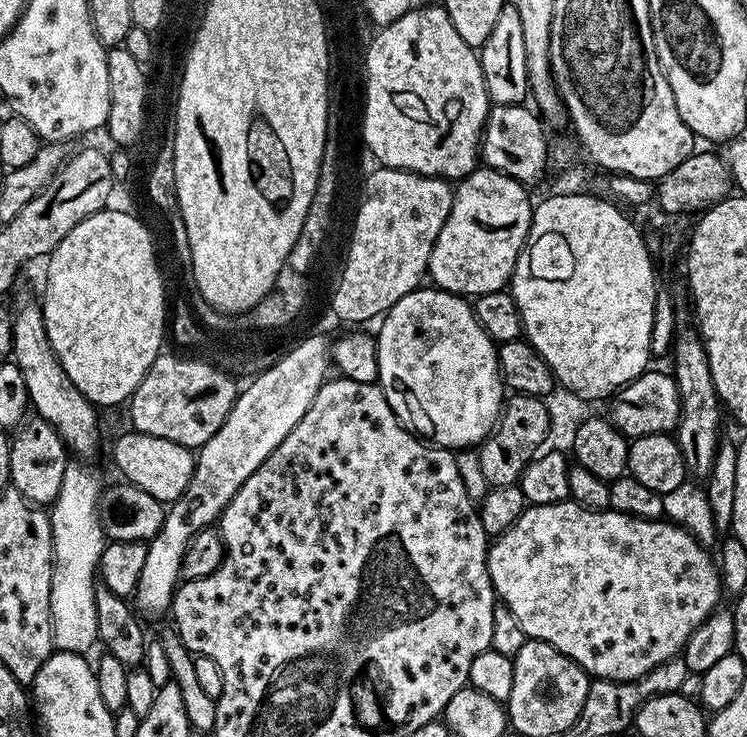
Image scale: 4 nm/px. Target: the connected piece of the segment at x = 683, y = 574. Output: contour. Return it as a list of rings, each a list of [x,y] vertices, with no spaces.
[[[570,498],[558,501],[557,504],[533,504],[525,508],[523,514],[502,535],[491,541],[488,550],[488,576],[497,597],[518,618],[525,637],[541,640],[566,654],[579,668],[583,668],[589,677],[602,680],[637,680],[650,670],[654,670],[667,660],[675,660],[684,651],[684,644],[706,622],[710,613],[721,607],[722,585],[717,561],[709,549],[703,548],[685,528],[669,522],[667,519],[643,520],[630,514],[605,510],[592,512],[576,504]]]

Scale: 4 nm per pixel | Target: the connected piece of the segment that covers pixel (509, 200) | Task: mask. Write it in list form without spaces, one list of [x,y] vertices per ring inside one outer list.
[[[477,166],[471,173],[455,185],[452,193],[450,214],[434,242],[434,250],[428,259],[427,275],[432,276],[431,283],[444,292],[453,292],[455,296],[475,298],[482,294],[505,291],[516,269],[516,259],[524,247],[524,239],[532,225],[533,201],[524,197],[523,184],[509,182],[506,177],[487,166]]]

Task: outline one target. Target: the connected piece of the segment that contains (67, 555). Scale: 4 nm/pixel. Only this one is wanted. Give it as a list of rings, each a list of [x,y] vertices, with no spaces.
[[[69,462],[66,474],[62,474],[62,490],[50,505],[52,521],[52,589],[50,610],[52,611],[52,643],[62,652],[87,653],[87,648],[97,643],[98,614],[94,610],[94,594],[98,583],[100,556],[104,553],[106,537],[100,524],[100,476],[84,462]]]

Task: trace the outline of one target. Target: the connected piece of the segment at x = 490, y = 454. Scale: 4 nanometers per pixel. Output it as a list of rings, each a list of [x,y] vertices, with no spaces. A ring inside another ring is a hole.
[[[519,394],[507,397],[495,428],[478,448],[478,455],[482,462],[482,474],[486,478],[489,489],[495,490],[498,486],[520,483],[521,476],[533,461],[534,450],[546,439],[550,424],[547,406],[541,397]]]

